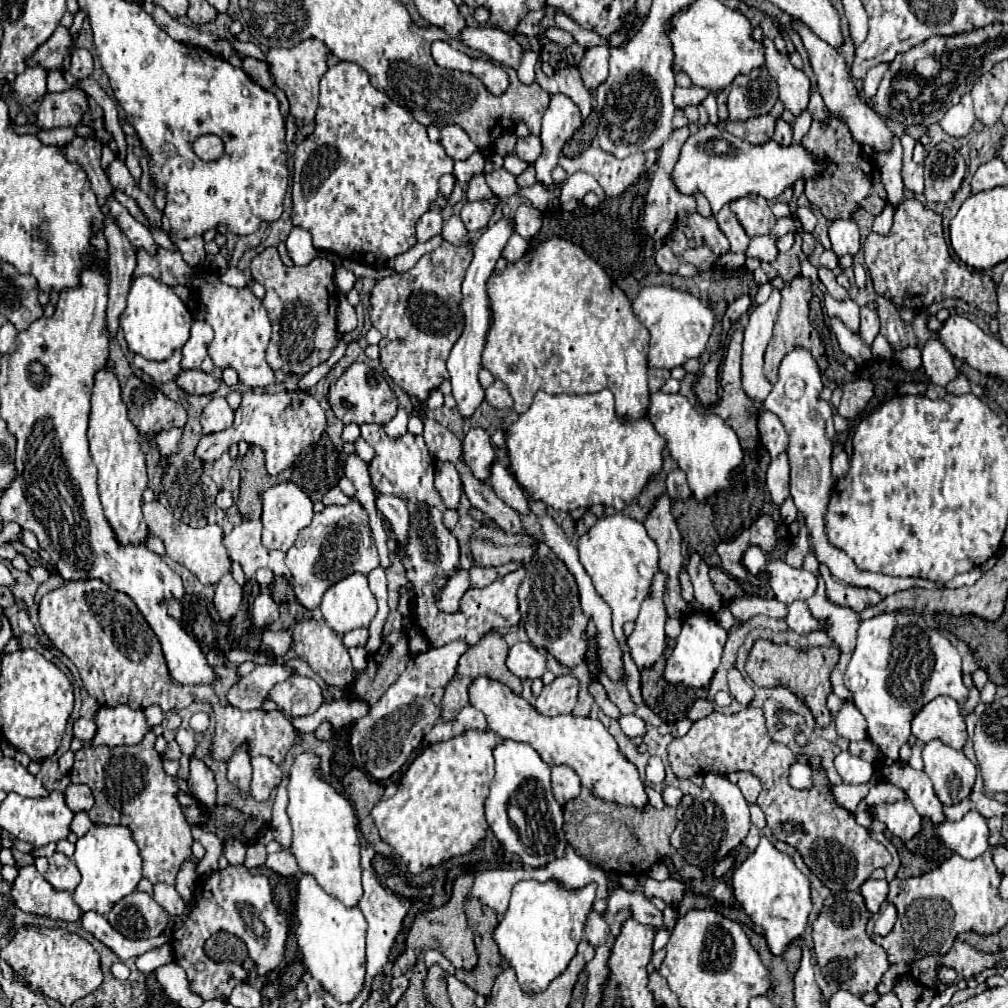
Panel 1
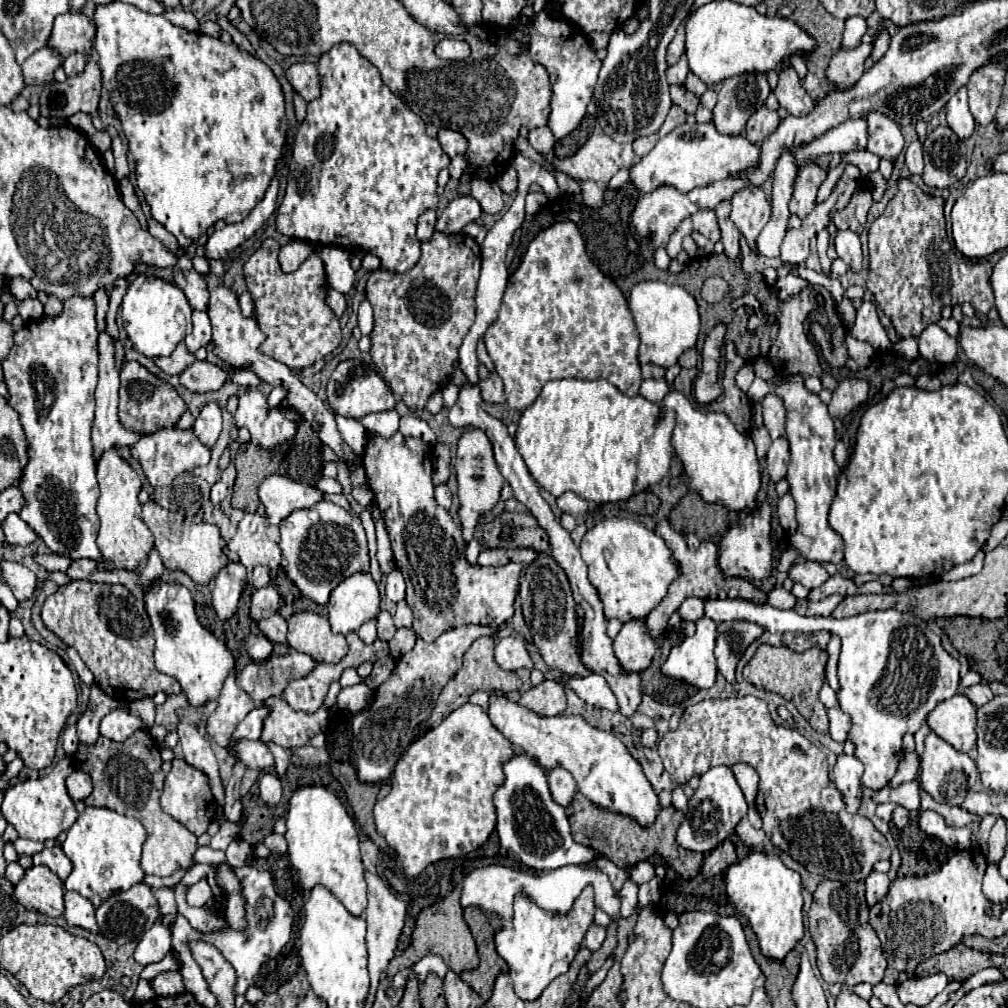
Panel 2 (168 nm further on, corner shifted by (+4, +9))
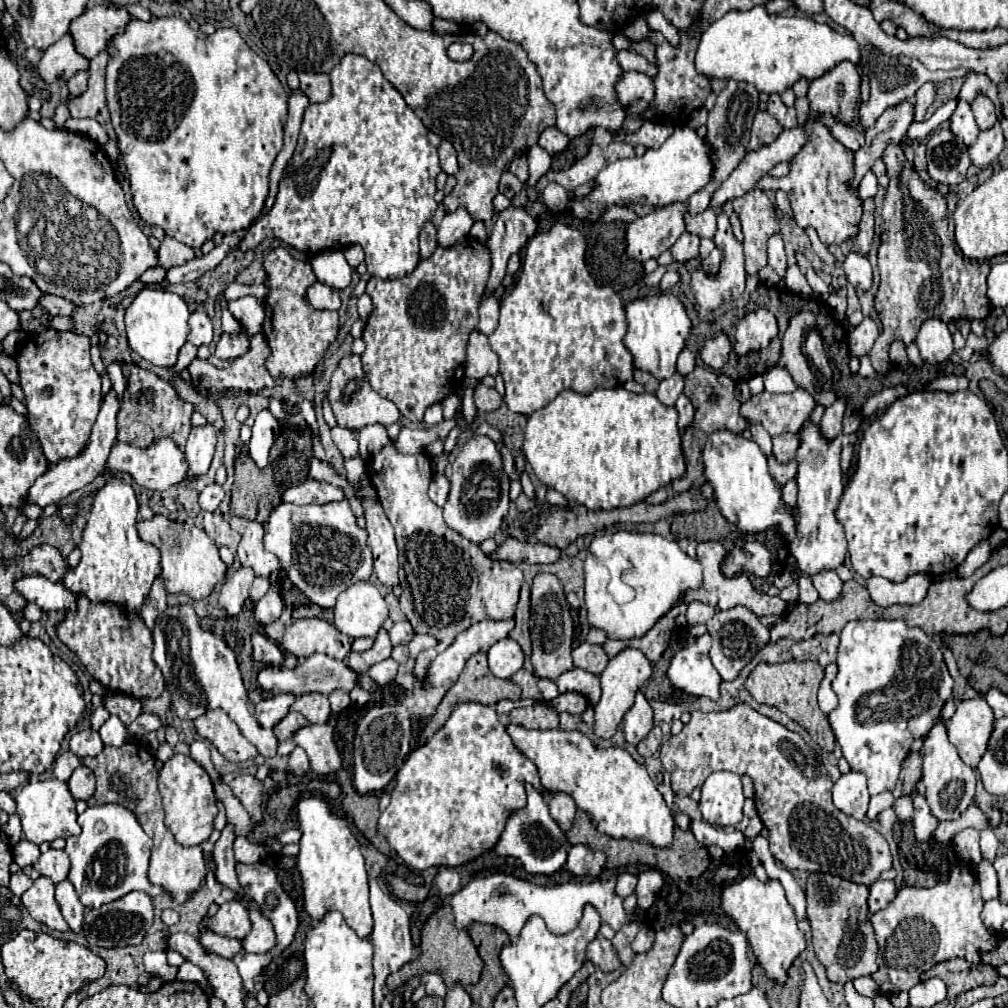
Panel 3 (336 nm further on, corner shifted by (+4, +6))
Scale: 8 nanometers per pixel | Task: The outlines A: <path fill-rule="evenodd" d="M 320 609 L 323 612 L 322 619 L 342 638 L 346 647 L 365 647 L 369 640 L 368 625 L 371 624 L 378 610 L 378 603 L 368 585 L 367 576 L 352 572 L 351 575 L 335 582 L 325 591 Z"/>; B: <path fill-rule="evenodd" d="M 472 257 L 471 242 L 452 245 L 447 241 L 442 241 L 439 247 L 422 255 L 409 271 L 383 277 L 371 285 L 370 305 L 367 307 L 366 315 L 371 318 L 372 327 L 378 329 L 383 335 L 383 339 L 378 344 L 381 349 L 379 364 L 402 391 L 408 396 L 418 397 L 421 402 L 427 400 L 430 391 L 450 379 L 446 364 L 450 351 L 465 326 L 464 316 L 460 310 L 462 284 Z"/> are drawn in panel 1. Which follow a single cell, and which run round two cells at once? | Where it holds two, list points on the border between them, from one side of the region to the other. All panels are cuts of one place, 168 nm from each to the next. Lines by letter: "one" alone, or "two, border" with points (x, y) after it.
A: two, border (367, 628), (359, 626), (340, 636)
B: one

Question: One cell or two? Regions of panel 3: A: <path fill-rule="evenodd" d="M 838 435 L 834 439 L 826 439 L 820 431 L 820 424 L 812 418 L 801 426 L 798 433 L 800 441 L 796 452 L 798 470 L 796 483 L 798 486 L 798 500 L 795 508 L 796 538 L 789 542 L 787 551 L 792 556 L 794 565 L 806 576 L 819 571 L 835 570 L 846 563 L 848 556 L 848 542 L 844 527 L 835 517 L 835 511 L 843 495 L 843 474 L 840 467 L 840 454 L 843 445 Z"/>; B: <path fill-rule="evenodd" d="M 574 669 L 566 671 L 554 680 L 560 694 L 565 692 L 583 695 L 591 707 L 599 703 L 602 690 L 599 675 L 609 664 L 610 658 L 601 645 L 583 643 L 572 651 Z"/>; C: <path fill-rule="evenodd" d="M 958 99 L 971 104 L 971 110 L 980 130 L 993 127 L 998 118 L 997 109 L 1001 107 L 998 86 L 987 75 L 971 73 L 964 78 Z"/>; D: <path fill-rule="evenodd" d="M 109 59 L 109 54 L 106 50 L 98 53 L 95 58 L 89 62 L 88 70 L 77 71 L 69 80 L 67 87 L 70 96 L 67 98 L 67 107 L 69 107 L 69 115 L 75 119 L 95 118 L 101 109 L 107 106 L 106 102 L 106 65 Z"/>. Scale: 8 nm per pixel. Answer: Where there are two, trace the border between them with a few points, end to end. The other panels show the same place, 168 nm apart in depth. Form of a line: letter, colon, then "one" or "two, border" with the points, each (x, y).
A: one
B: two, border (574, 667), (577, 666), (598, 675)
C: two, border (971, 103), (974, 97), (982, 91), (997, 108)
D: two, border (88, 70), (87, 86), (84, 91), (70, 96)

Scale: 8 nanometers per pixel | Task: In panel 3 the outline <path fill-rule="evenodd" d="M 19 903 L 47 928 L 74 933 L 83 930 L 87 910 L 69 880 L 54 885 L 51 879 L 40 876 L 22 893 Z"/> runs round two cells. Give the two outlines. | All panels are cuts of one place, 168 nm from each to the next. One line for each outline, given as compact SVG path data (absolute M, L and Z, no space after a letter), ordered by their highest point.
M40 876L33 881L33 885L19 897L21 907L25 908L33 919L47 928L69 932L62 910L55 900L55 885L51 879Z
M69 880L55 885L55 900L62 910L62 915L70 927L70 931L81 933L87 910L80 902L79 895Z

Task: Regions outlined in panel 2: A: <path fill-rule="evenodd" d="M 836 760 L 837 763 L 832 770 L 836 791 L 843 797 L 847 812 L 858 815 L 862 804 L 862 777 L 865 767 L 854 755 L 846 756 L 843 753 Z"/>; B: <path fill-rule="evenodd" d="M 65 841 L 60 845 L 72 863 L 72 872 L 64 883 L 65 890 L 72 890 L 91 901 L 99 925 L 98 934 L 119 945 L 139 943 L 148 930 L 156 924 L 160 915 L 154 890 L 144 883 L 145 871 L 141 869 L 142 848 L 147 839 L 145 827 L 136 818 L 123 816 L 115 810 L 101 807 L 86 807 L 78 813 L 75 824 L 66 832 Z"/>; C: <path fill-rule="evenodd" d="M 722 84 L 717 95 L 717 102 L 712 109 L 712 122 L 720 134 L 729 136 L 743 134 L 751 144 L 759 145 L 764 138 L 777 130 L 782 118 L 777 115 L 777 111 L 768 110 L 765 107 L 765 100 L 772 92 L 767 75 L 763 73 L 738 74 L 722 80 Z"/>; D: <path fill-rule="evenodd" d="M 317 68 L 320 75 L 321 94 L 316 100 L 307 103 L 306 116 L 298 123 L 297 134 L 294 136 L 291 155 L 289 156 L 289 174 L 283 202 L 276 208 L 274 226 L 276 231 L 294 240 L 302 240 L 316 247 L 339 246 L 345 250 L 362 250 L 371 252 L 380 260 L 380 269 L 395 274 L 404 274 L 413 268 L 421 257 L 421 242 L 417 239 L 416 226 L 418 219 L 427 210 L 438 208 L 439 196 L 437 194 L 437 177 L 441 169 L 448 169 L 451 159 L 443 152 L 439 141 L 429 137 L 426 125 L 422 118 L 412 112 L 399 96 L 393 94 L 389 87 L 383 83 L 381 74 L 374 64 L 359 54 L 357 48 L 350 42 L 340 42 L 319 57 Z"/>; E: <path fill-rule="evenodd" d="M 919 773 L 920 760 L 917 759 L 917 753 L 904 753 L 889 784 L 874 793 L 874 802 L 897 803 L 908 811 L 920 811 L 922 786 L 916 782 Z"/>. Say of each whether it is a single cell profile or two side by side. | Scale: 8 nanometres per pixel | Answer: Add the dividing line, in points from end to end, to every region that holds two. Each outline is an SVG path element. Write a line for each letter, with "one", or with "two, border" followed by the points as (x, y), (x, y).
A: one
B: two, border (143, 882), (134, 883), (124, 890), (117, 890), (95, 908)
C: two, border (764, 105), (759, 107), (748, 118), (743, 133)
D: one
E: two, border (915, 780), (906, 781), (896, 787), (887, 785)

